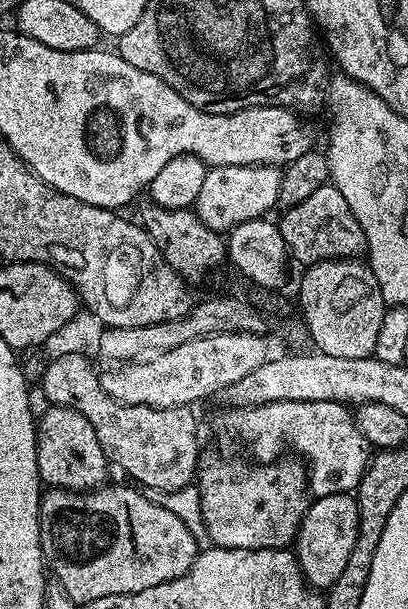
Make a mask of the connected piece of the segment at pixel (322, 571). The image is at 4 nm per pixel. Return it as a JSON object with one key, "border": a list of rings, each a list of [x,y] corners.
{"border":[[[336,493],[316,498],[297,532],[295,552],[301,571],[312,588],[325,591],[332,588],[343,573],[347,559],[359,539],[359,507],[353,493]]]}

